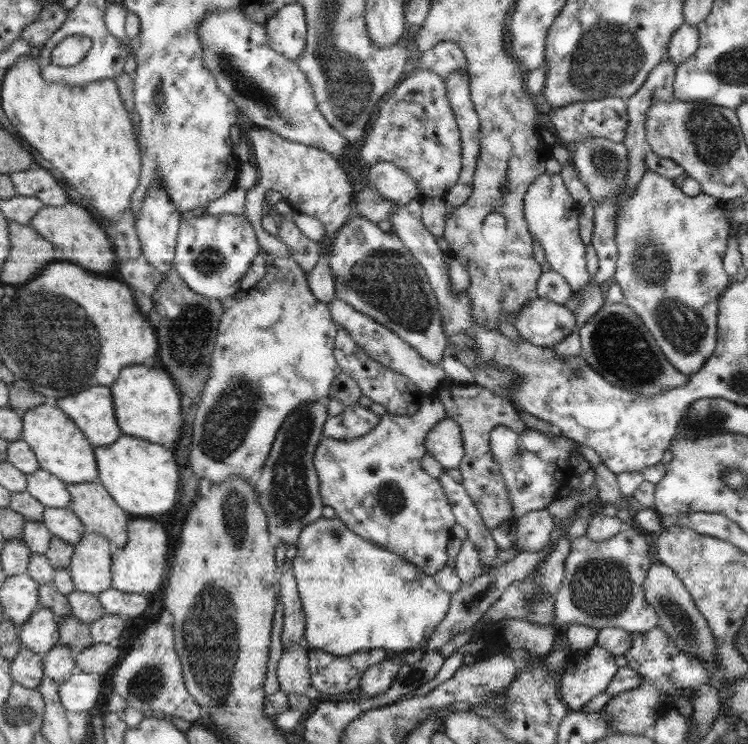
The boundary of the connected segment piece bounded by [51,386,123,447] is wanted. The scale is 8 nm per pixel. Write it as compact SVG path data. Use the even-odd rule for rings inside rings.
M92 386L51 403L72 419L92 447L110 446L123 433L116 421L111 387Z

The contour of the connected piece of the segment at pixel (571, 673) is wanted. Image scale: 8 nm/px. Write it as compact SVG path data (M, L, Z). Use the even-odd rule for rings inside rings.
M593 646L571 655L566 664L566 670L560 678L561 699L570 711L580 711L592 698L604 692L619 666L615 664L615 657L608 654L602 647Z

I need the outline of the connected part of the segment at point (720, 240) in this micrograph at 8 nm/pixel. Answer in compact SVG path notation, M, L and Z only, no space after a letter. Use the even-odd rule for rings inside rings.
M657 172L649 173L647 177L641 180L635 193L629 197L624 197L617 202L617 215L615 218L615 237L617 246L617 261L615 264L615 273L612 281L620 285L623 290L624 304L632 307L632 310L640 317L644 326L654 337L656 344L661 348L664 356L670 364L673 364L682 374L689 377L697 373L703 362L712 356L717 343L717 314L718 303L721 294L732 283L731 278L726 274L723 267L723 258L727 249L730 232L730 223L724 215L725 209L721 205L721 200L709 194L700 193L697 196L690 197L682 193L678 186L675 186L672 180L665 178Z

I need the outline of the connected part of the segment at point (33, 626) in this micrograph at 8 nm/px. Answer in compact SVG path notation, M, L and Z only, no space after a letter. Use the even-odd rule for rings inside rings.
M39 607L36 610L32 611L30 618L23 622L20 626L19 639L22 643L22 646L28 650L32 650L32 652L36 652L38 654L46 654L50 652L50 649L56 645L60 644L59 640L59 632L57 620L59 619L52 610L47 609L46 607Z

